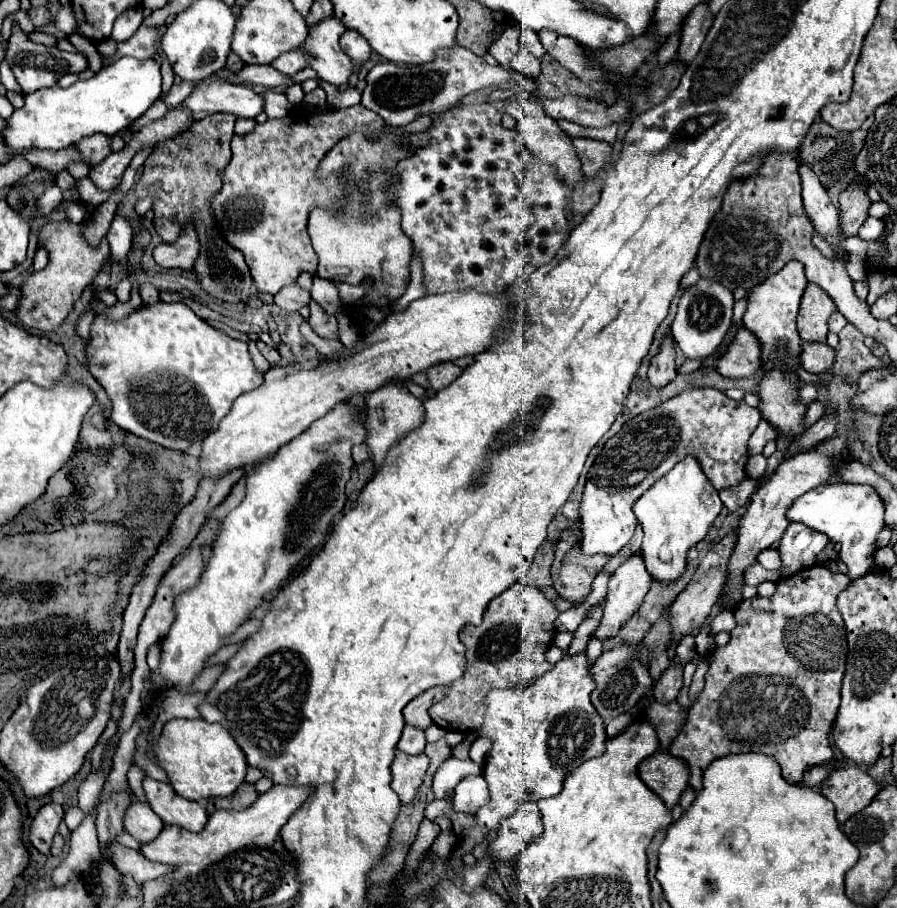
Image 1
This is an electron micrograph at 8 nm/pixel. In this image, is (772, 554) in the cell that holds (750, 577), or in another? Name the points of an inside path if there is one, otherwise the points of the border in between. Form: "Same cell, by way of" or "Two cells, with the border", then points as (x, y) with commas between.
Two cells, with the border (757, 563), (761, 564), (761, 566), (763, 566), (767, 570), (780, 570)

